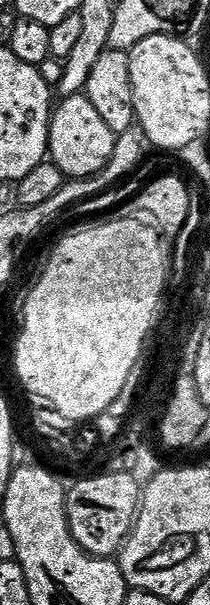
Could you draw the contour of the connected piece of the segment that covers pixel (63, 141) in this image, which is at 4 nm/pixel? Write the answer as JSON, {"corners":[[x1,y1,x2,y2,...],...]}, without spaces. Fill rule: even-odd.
{"corners":[[86,94,61,98,55,104,52,124,48,130,50,162,58,165,58,169,62,169,68,179,91,179,112,159,116,138,117,135,106,125,106,121,94,109]]}

